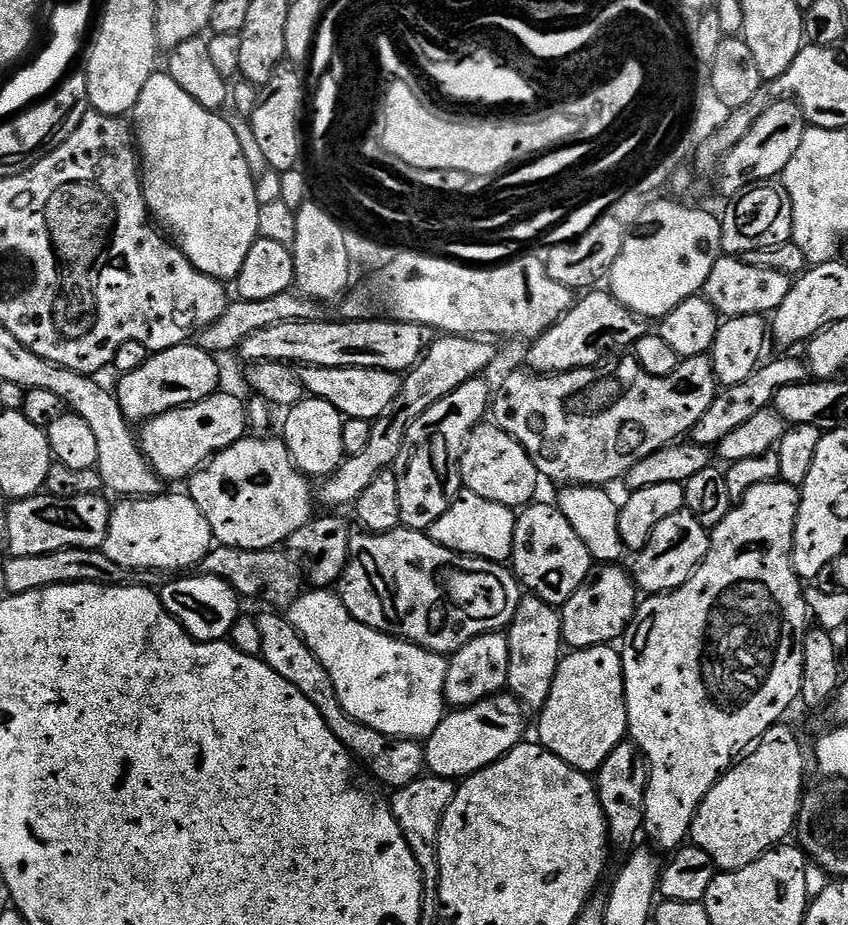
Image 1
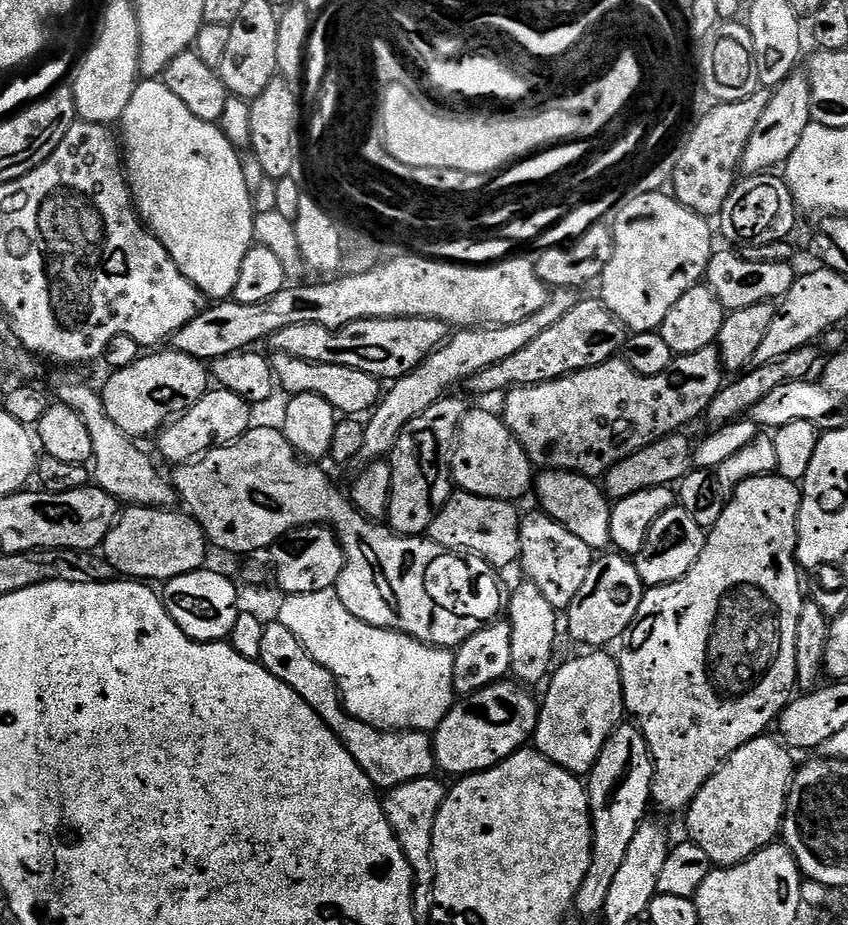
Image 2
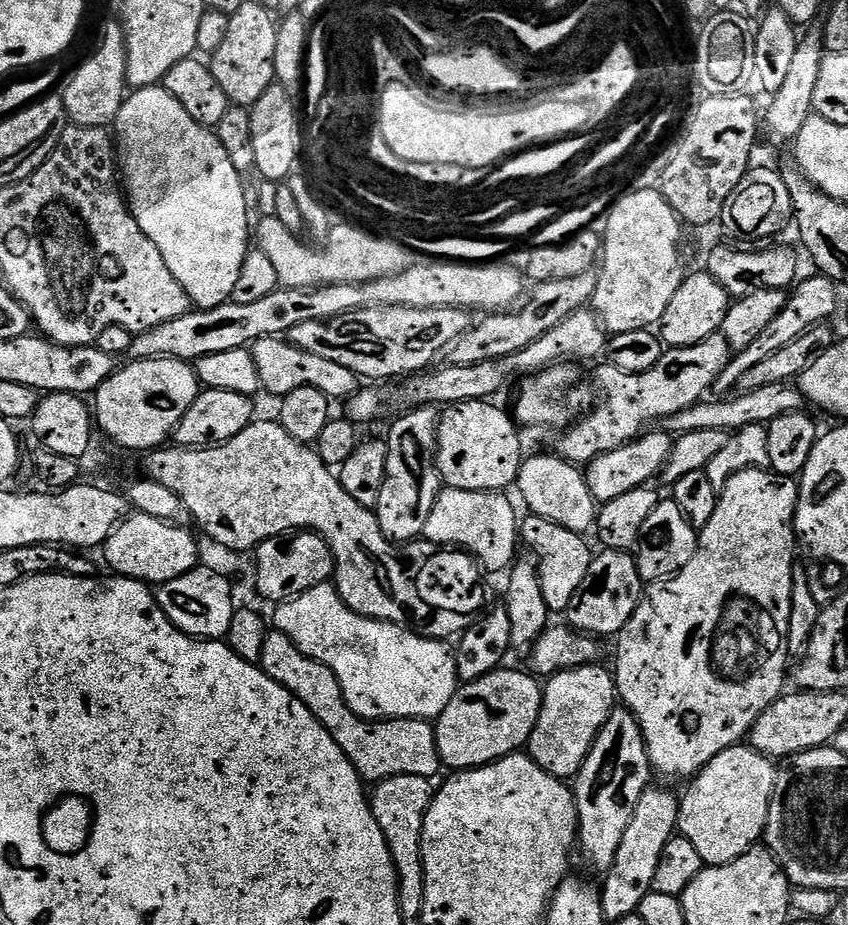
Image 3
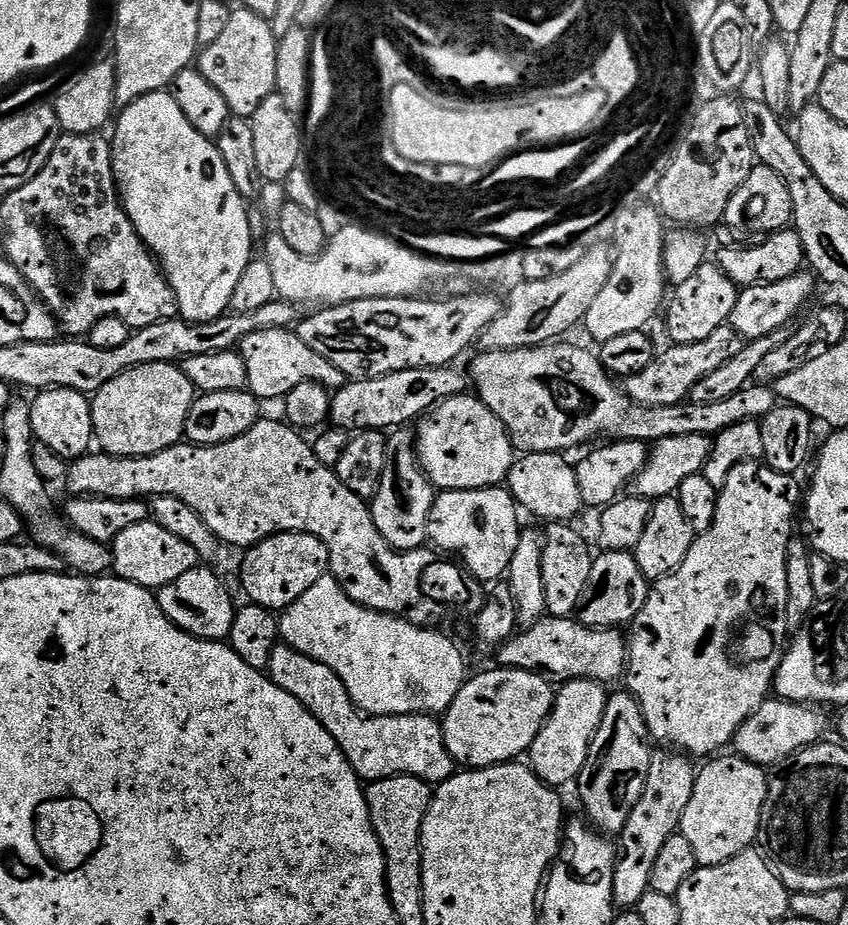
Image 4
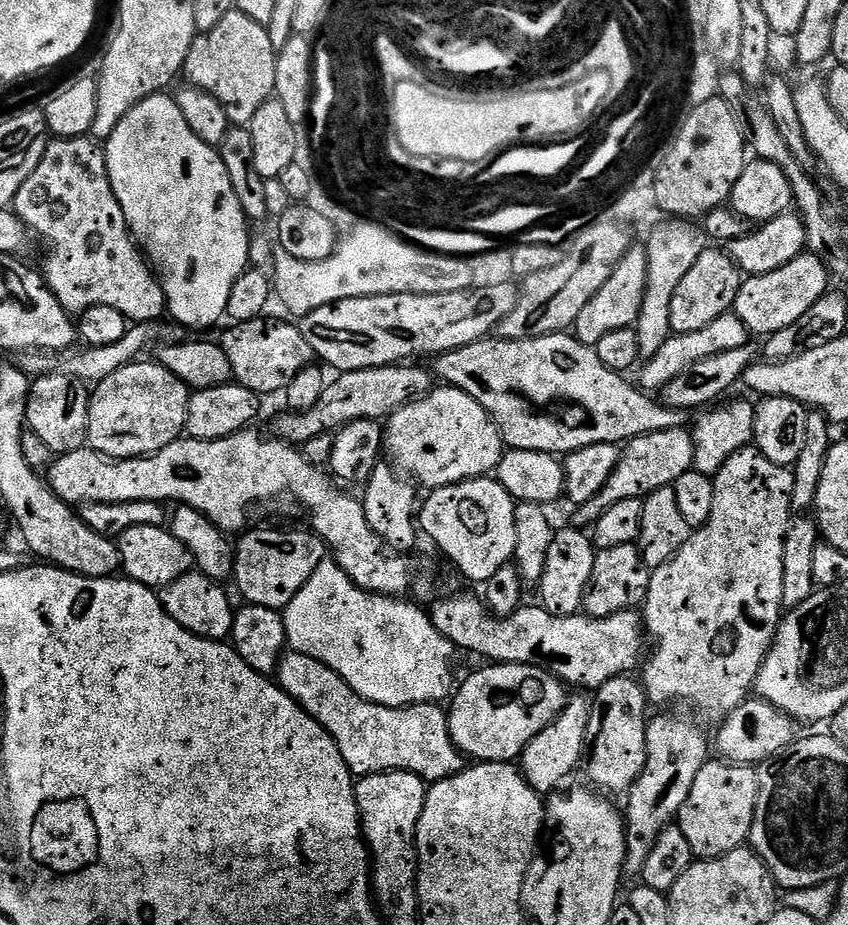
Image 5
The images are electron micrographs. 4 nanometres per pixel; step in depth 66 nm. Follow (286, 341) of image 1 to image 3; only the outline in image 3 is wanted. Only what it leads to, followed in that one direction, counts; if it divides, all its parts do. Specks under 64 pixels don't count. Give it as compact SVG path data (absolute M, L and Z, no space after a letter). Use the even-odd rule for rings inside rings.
M363 308L329 321L302 322L302 326L294 326L286 338L294 346L306 350L306 354L318 354L318 358L338 362L338 366L346 366L346 370L365 381L395 381L435 365L436 355L447 353L458 337L468 331L468 316L469 313L462 308Z

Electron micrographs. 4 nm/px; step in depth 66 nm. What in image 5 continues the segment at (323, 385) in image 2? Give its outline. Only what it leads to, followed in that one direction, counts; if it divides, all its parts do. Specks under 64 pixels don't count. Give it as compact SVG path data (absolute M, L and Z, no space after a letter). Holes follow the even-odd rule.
M261 318L258 320L246 320L236 322L231 325L232 329L225 334L222 339L222 347L226 358L230 358L230 370L232 371L232 380L241 384L246 390L255 392L261 398L272 396L275 392L283 393L294 382L294 378L304 368L313 363L314 353L310 342L300 332L295 323L287 324L284 320L268 320Z

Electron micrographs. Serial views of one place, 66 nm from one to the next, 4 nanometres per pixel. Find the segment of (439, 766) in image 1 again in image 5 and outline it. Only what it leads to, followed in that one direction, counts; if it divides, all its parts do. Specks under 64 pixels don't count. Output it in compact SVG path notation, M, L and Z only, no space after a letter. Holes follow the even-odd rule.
M494 664L480 668L455 689L448 713L452 742L476 762L502 764L519 761L526 746L564 710L570 696L557 676L525 664Z

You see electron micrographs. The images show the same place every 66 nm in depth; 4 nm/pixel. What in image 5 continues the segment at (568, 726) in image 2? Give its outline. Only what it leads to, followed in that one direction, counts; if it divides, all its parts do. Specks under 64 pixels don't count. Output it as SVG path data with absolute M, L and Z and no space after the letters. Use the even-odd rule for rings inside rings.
M573 695L568 703L564 705L564 710L538 738L534 738L526 746L526 750L520 756L518 767L524 773L524 781L531 786L534 791L541 794L552 794L556 788L576 767L581 767L586 756L586 745L588 744L588 723L592 705L586 699Z

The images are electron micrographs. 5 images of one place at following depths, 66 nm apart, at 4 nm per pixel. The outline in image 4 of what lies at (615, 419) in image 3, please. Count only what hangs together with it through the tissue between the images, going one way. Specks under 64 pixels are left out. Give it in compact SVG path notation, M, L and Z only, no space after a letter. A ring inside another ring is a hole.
M731 323L722 325L710 338L693 344L672 344L664 353L656 354L648 366L640 373L634 373L623 381L622 387L628 397L640 404L650 406L670 406L685 403L691 397L692 388L706 374L712 374L725 362L730 362L738 350L742 350L745 341L732 329Z

